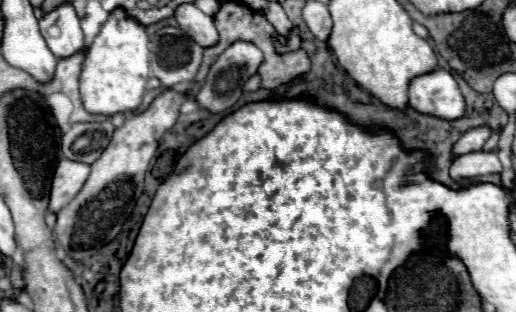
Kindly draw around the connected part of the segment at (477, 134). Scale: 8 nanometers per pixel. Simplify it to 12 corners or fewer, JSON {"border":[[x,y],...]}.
{"border":[[470,128],[454,144],[454,154],[480,152],[492,128]]}

